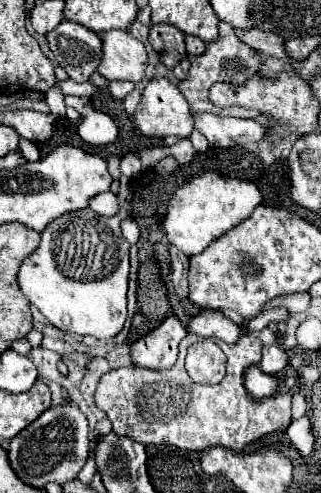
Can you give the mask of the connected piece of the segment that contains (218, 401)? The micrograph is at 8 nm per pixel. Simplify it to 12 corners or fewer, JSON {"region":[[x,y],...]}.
{"region":[[224,342],[226,378],[110,370],[94,402],[116,434],[202,452],[290,426],[290,391],[256,402],[244,370],[262,342]]}

